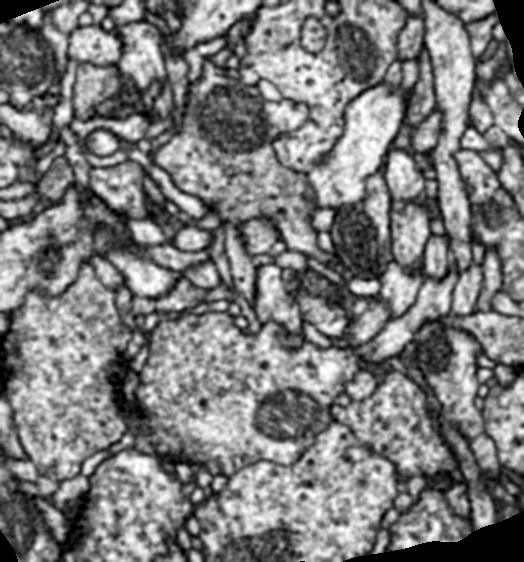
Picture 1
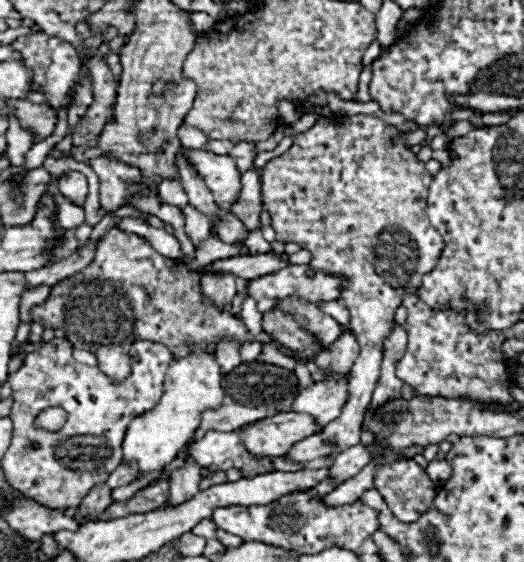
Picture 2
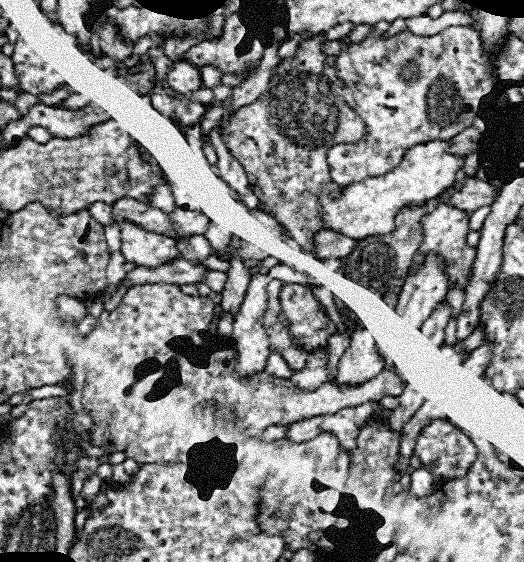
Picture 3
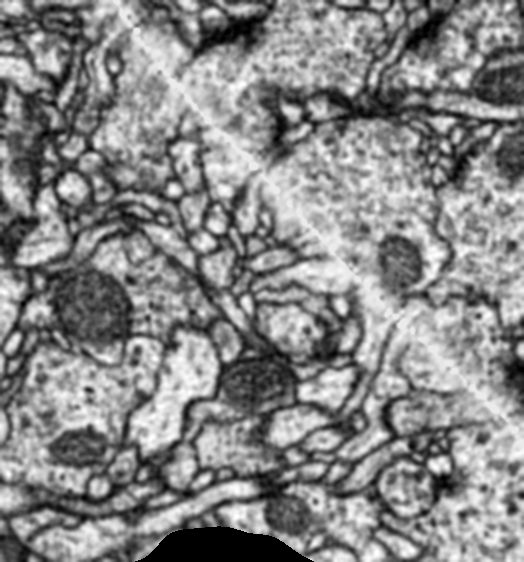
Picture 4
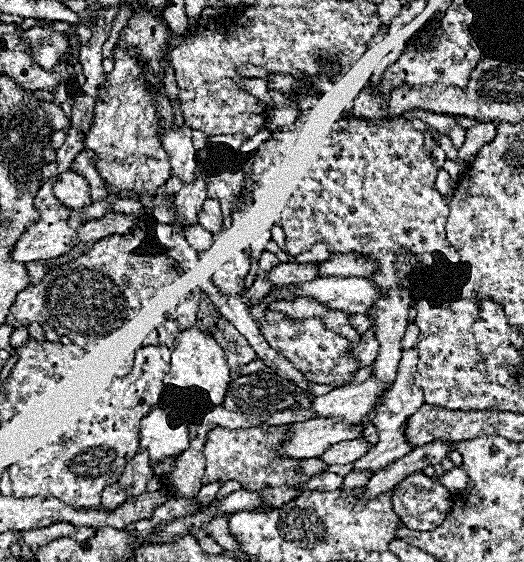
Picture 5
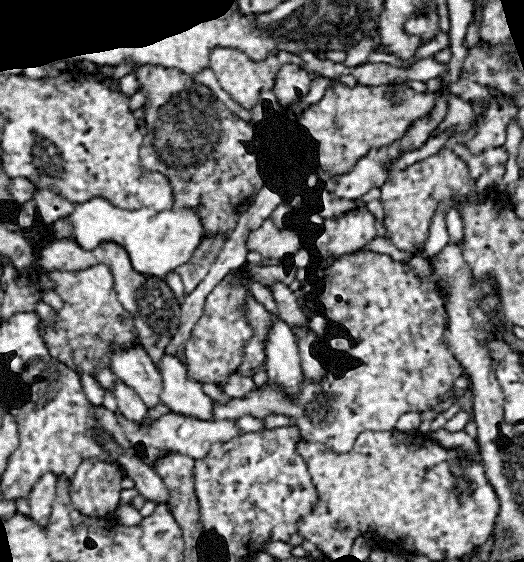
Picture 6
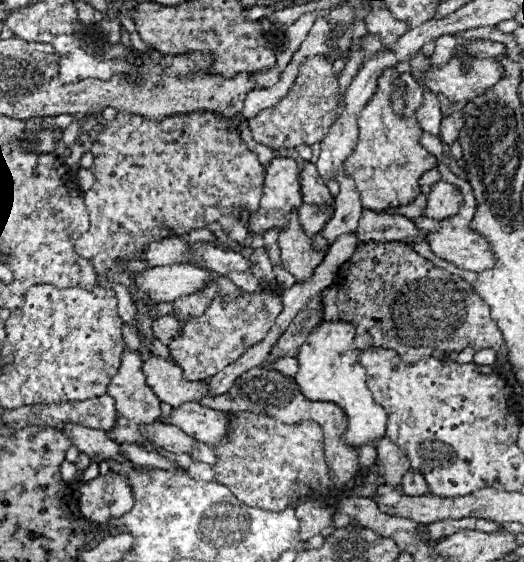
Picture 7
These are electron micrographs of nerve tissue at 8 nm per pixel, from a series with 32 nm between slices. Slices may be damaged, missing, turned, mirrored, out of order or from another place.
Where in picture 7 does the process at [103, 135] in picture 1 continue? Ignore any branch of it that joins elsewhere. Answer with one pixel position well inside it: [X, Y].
[443, 202]

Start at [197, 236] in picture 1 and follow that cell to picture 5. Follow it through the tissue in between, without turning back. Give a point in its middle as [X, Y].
[188, 202]

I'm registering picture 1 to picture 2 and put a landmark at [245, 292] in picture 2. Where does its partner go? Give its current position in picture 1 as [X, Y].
[266, 262]

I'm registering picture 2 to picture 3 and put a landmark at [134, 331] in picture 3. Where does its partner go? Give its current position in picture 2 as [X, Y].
[310, 170]

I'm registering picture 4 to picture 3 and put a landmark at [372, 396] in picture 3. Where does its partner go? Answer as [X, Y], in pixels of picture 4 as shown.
[357, 407]

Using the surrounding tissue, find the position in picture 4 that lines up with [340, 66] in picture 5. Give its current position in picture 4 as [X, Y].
[350, 77]

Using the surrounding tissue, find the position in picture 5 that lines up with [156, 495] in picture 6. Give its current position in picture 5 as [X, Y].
[446, 448]

